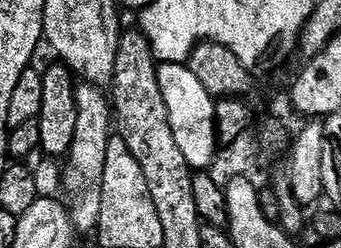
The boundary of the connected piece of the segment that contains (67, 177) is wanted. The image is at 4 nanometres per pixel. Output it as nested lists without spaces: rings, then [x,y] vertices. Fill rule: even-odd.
[[[77,85],[76,99],[78,100],[78,121],[74,127],[74,144],[70,144],[70,152],[62,166],[62,194],[66,199],[72,225],[77,231],[95,231],[100,225],[102,176],[106,168],[108,140],[114,134],[114,111],[109,95],[98,86]]]

